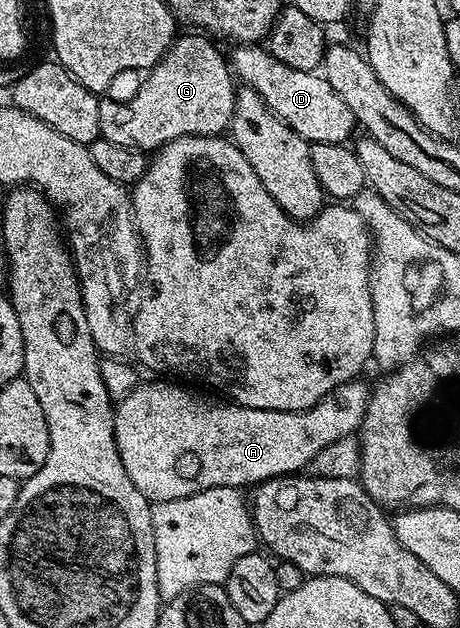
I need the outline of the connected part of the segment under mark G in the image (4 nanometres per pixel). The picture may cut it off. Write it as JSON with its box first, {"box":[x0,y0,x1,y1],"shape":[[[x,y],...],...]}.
{"box":[99,32,237,152],"shape":[[[187,32],[184,36],[176,37],[172,42],[171,47],[167,49],[162,60],[152,66],[150,70],[146,71],[143,83],[135,90],[135,95],[132,96],[128,102],[107,102],[107,100],[100,101],[99,111],[101,112],[101,120],[99,121],[99,133],[105,140],[109,140],[113,144],[121,144],[125,148],[133,148],[134,150],[142,150],[144,152],[154,152],[163,146],[166,142],[172,142],[178,138],[185,136],[219,136],[224,133],[231,125],[231,117],[233,116],[233,108],[235,107],[235,96],[237,93],[237,82],[233,77],[233,71],[229,65],[228,59],[225,54],[222,54],[217,47],[216,43],[210,37],[204,36],[199,32]]]}

